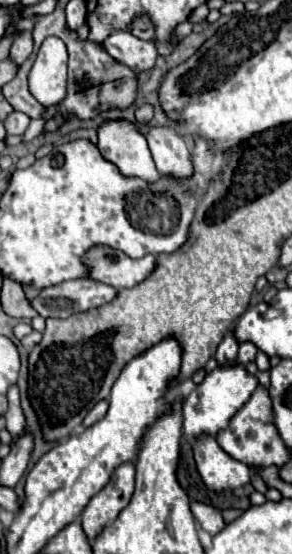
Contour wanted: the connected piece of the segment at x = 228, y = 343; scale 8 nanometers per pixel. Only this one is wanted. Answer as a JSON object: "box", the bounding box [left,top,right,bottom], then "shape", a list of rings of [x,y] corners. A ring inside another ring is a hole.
{"box":[215,326,239,364],"shape":[[[231,326],[229,332],[225,334],[225,338],[221,340],[219,348],[217,348],[217,354],[215,354],[217,362],[223,364],[227,360],[235,360],[237,358],[237,348],[239,348],[239,342],[237,342],[237,338],[233,338],[233,326]]]}

